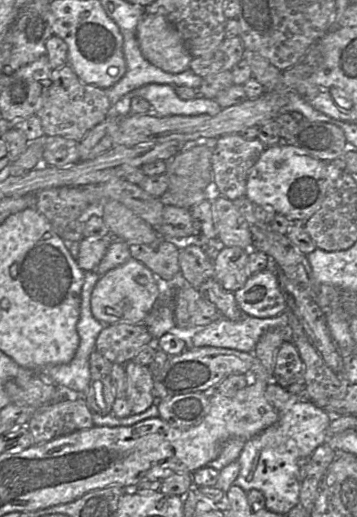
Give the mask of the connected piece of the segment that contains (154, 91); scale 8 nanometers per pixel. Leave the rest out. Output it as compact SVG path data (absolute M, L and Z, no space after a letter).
M146 84L130 91L125 96L144 98L151 106L150 111L159 116L215 115L222 109L214 99L208 99L199 94L193 99L183 100L178 97L174 87L169 84Z

